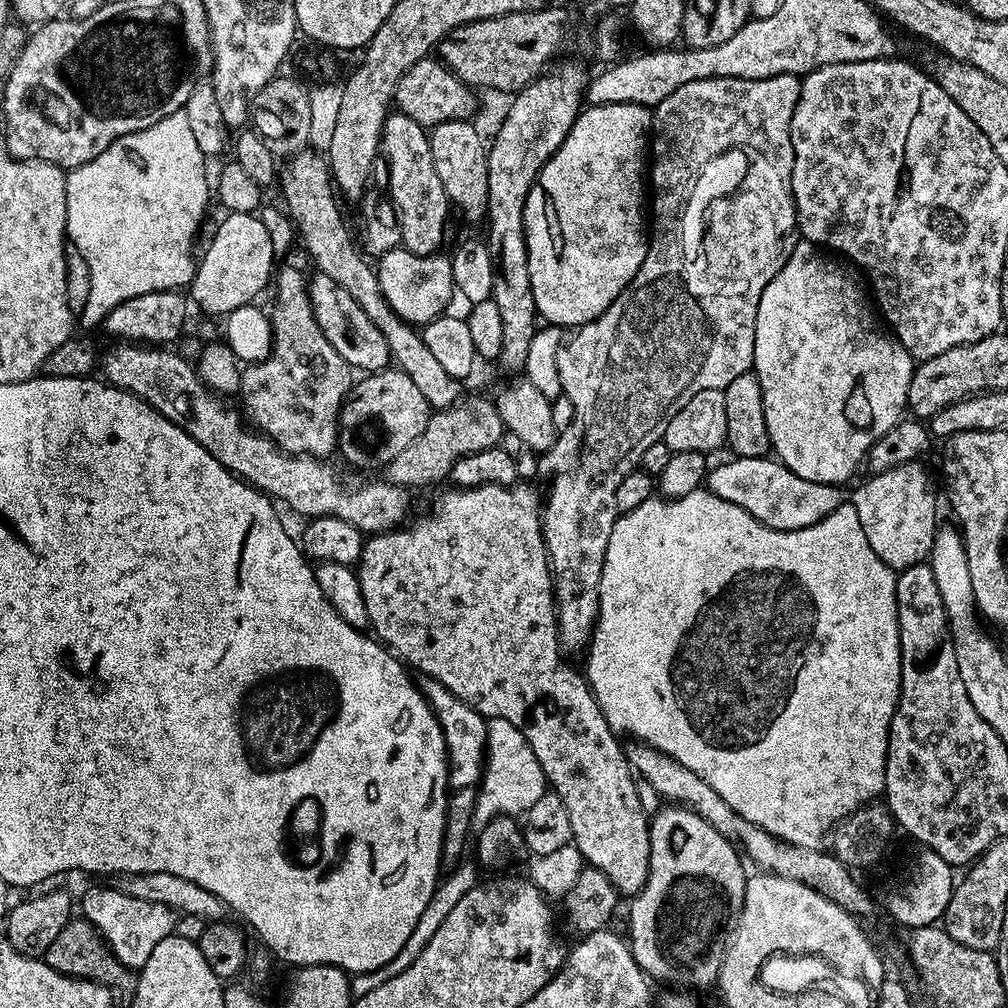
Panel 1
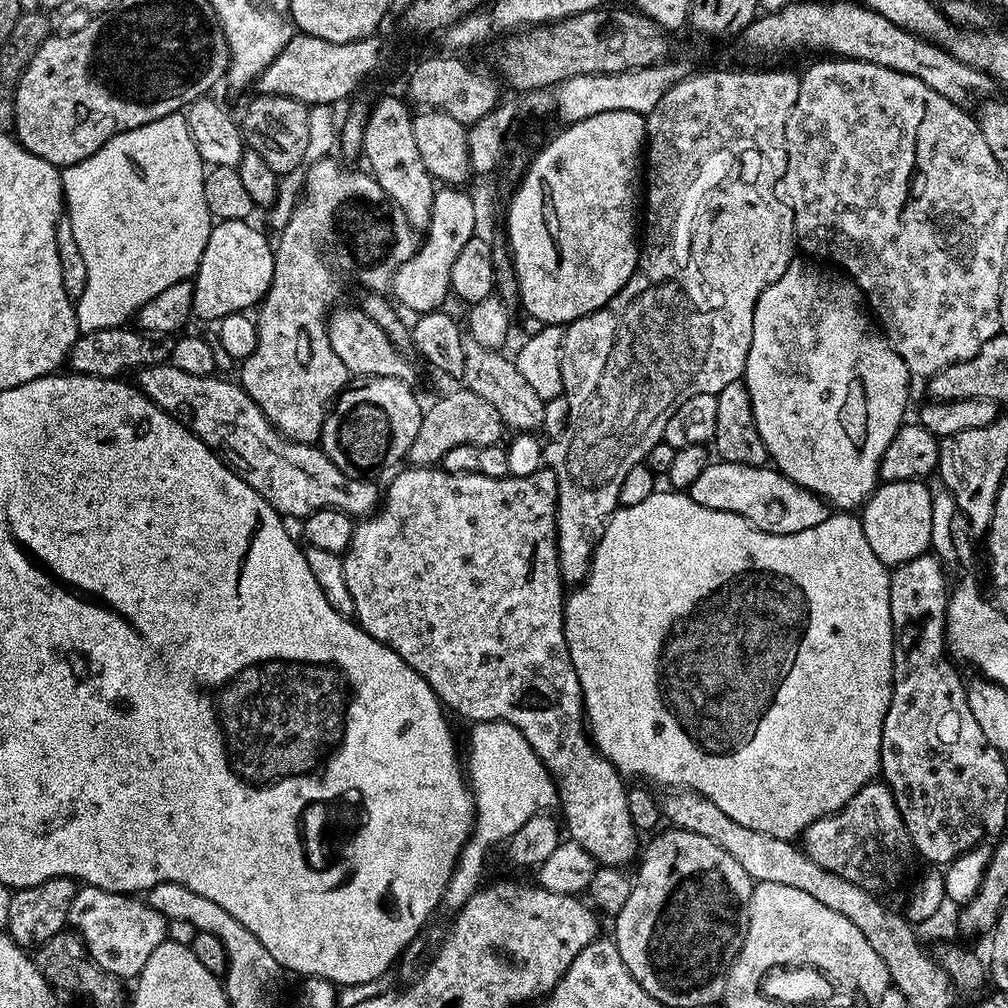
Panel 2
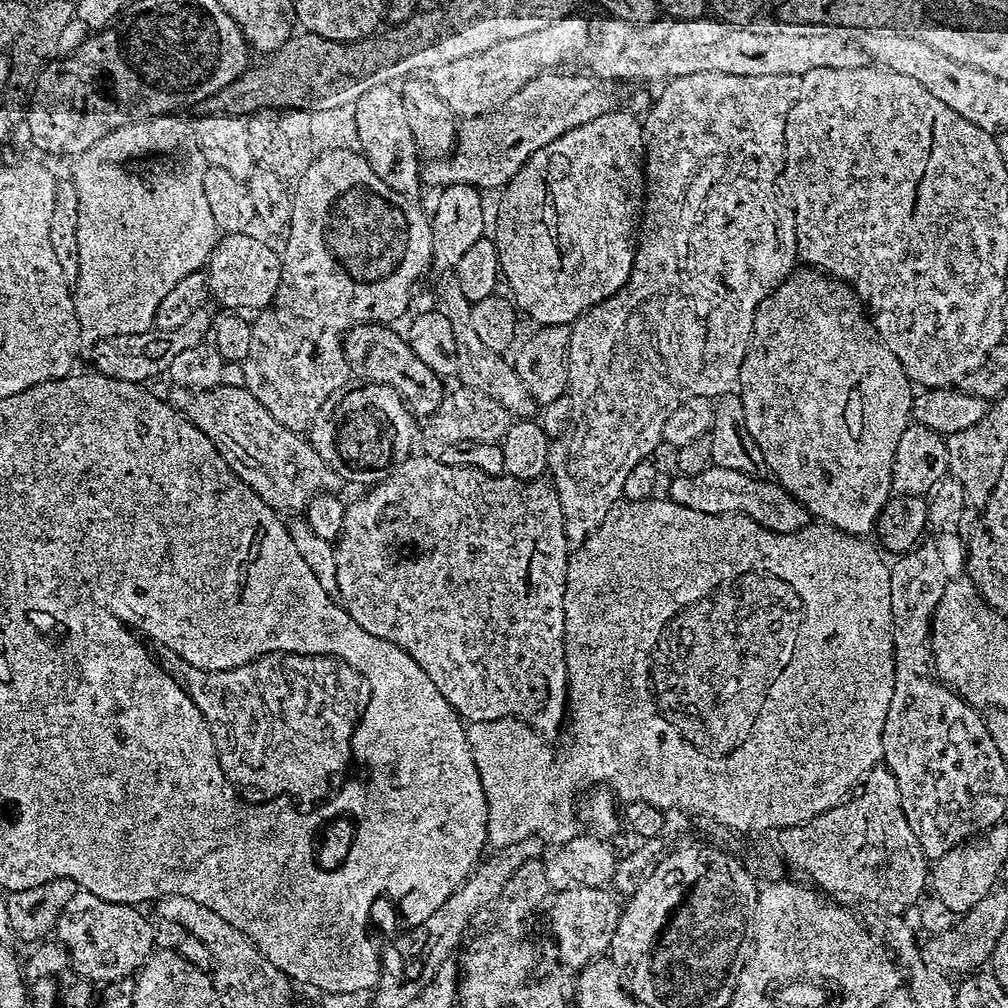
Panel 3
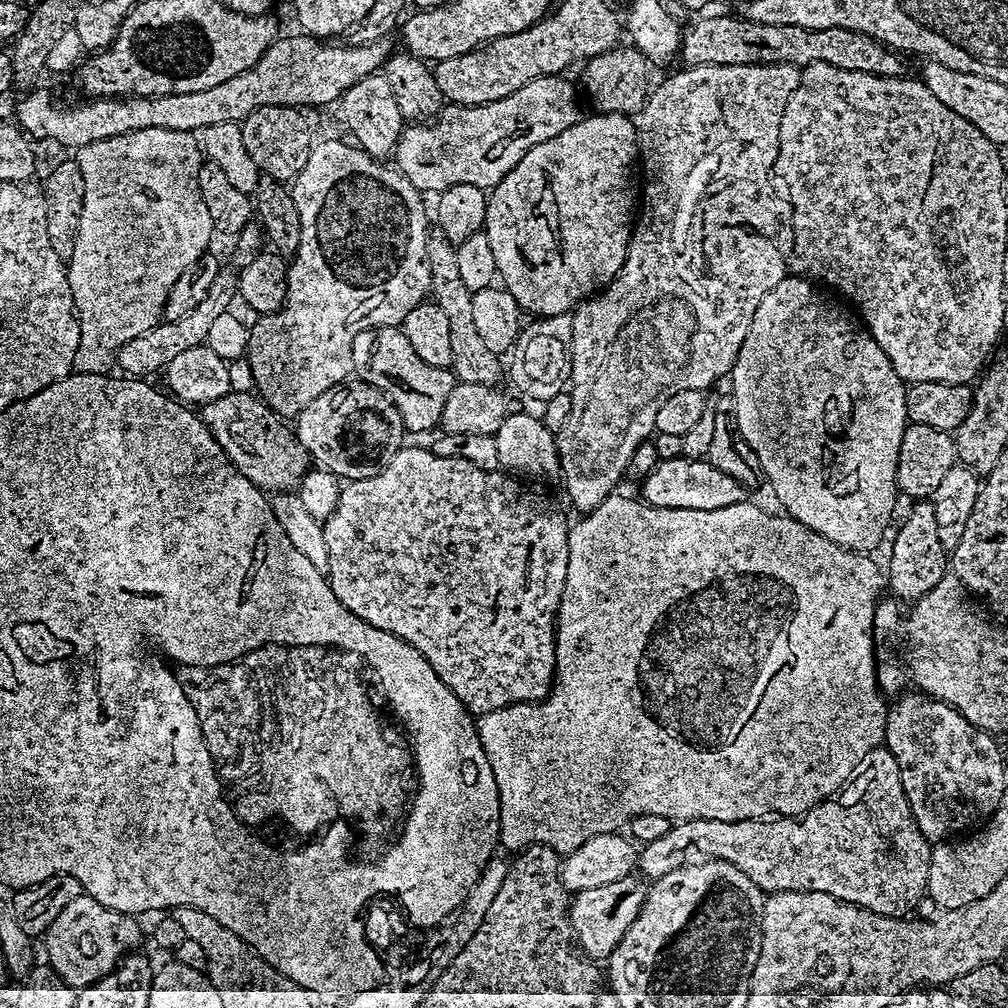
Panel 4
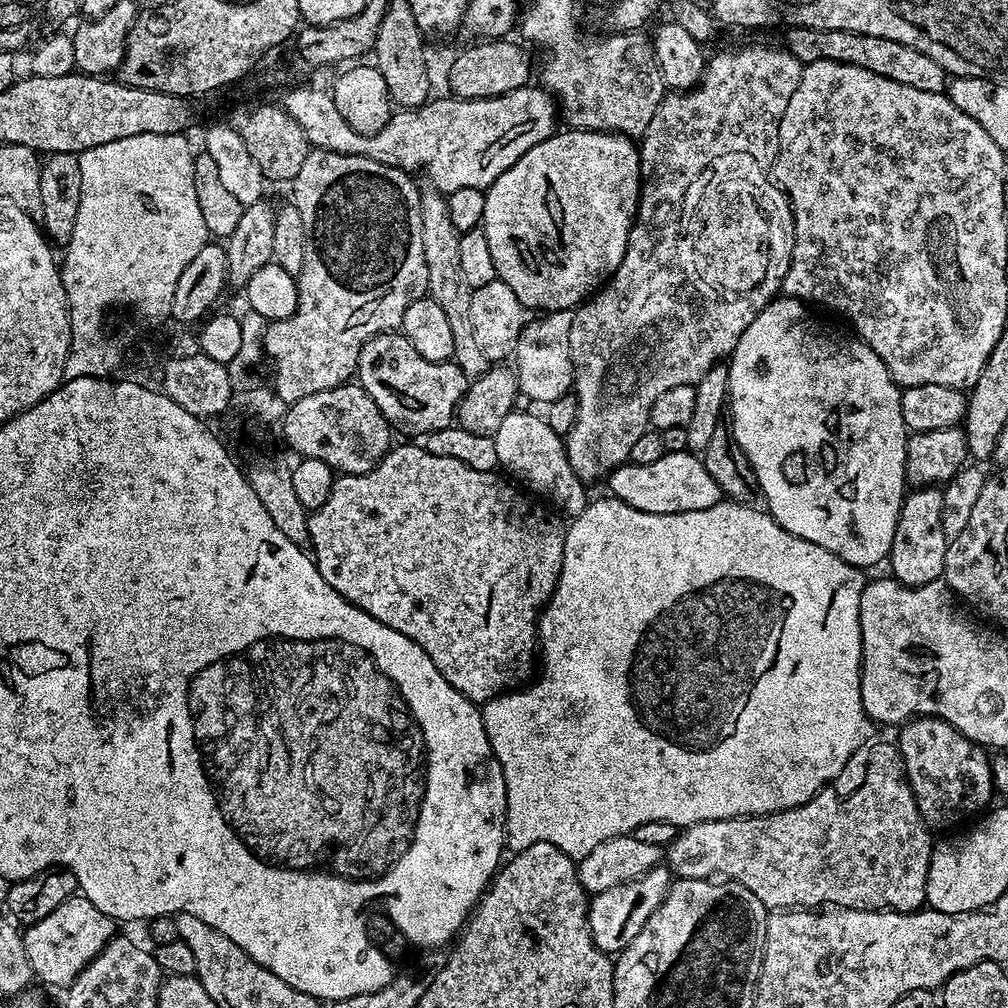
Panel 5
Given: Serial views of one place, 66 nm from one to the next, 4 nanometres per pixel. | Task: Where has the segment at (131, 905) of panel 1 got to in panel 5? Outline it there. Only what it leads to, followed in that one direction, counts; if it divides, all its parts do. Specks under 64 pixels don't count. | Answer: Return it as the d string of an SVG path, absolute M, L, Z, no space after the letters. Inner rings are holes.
M83 894L71 896L54 914L46 914L38 922L27 925L23 933L24 945L30 958L35 979L44 984L53 984L60 990L67 989L78 978L80 971L112 940L114 921L94 906Z

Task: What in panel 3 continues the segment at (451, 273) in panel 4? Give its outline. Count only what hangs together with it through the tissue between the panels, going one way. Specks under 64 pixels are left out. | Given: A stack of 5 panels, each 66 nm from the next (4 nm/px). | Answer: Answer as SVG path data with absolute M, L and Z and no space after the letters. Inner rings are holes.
M448 282L448 285L440 292L438 310L450 321L450 331L454 334L454 346L458 350L456 376L459 383L466 388L482 390L482 394L494 398L494 402L498 402L498 406L505 408L513 418L535 417L538 412L537 402L530 394L530 390L526 390L522 378L518 378L515 363L507 355L488 349L475 332L470 319L472 306L473 301L468 300L466 294L462 294L462 286L454 282Z

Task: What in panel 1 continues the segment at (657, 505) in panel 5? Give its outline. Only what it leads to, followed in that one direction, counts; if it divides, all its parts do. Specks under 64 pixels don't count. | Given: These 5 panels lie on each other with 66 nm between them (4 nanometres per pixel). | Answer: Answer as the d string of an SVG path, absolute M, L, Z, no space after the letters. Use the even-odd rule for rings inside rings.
M735 457L729 461L718 467L715 465L709 471L706 478L707 489L724 501L742 506L767 528L789 532L816 525L822 518L833 513L838 506L847 503L847 491L839 485L810 482L809 479L800 478L774 458Z

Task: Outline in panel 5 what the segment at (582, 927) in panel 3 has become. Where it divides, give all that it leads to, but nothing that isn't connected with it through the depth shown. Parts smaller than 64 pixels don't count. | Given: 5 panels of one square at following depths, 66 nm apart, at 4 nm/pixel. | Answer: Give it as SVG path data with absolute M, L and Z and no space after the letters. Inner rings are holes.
M657 866L636 880L618 886L610 886L610 890L595 893L588 902L588 925L596 945L609 954L623 952L627 944L634 942L638 930L642 930L642 926L646 926L650 914L654 914L654 910L658 910L658 906L666 898L668 889L672 887L673 883L674 880L669 869Z

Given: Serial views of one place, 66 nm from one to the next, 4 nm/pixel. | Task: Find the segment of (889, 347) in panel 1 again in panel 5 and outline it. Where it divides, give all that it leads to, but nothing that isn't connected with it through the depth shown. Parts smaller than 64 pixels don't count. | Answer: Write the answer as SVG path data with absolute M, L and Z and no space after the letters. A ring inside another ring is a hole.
M781 295L773 298L746 326L742 338L738 338L738 346L733 350L728 369L727 403L730 405L732 421L730 427L738 446L746 454L754 474L758 478L759 495L764 496L766 511L790 534L798 538L806 538L806 542L814 542L814 546L822 546L822 550L830 550L847 564L855 568L869 570L875 564L884 564L888 559L888 551L894 542L894 530L898 526L898 514L906 495L906 446L910 435L902 422L902 406L900 405L901 389L892 381L882 358L874 354L874 350L863 340L848 336L831 336L814 317L811 316L809 305L803 300L794 300L790 296Z

